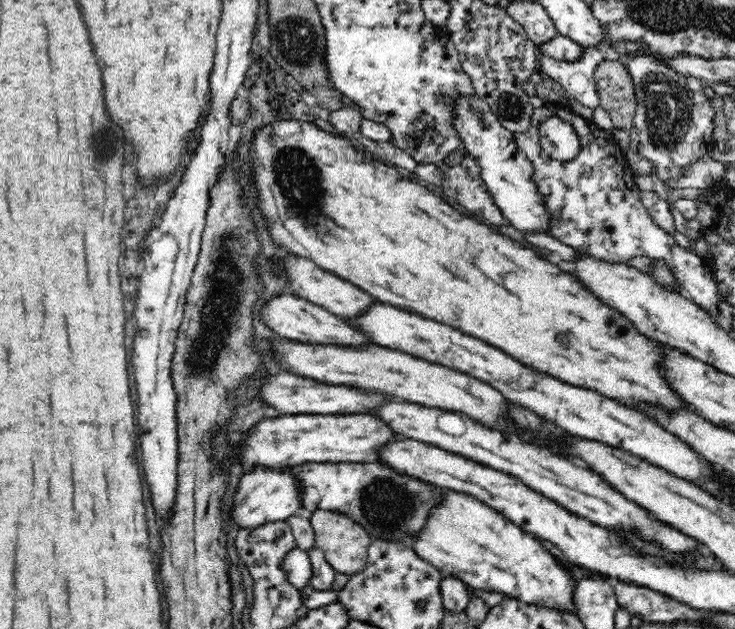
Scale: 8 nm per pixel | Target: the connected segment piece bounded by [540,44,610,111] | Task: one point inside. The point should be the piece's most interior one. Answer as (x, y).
(577, 77)

